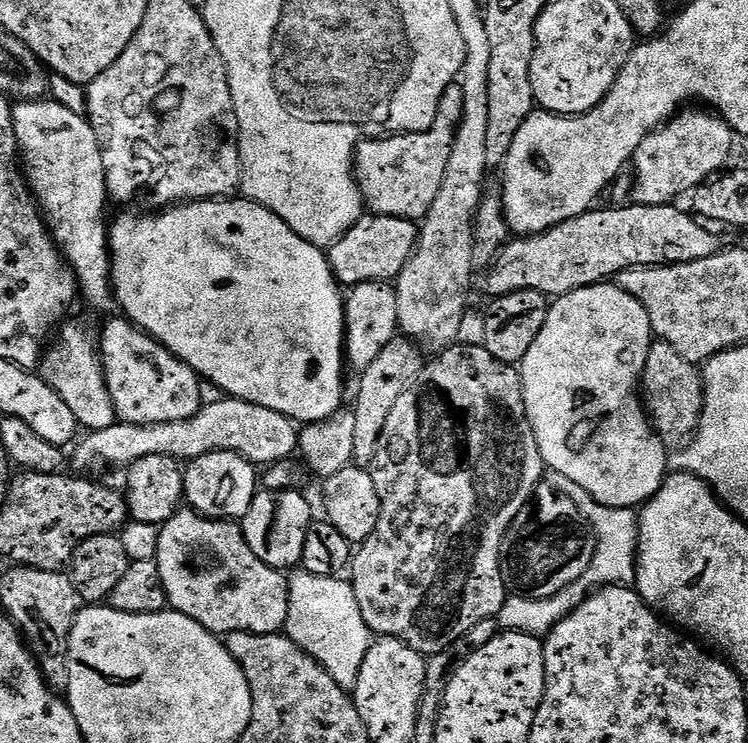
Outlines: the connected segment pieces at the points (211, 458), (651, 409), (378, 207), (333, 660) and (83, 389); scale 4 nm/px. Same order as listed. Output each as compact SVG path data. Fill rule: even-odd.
M207 452L196 460L187 461L184 471L184 500L187 507L213 520L239 521L256 497L257 465L237 452Z
M653 343L644 367L642 399L649 421L664 447L669 450L683 448L700 429L704 413L704 377L701 369L682 358L674 346Z
M459 83L451 84L442 98L436 121L426 131L397 132L360 143L354 157L354 171L369 213L413 222L423 221L442 190L463 114L464 95Z
M296 570L287 577L288 581L288 617L283 626L283 631L298 645L302 650L306 650L308 654L314 657L327 670L332 678L345 690L355 689L358 682L358 670L362 670L362 658L366 658L366 654L370 650L374 633L366 626L366 618L362 618L362 610L358 610L358 598L354 598L354 590L351 583L347 579L339 576L319 576L318 574L310 574L303 570Z
M69 319L59 329L55 337L56 345L54 345L54 340L51 347L45 351L38 365L38 372L45 382L59 394L62 402L70 406L70 411L74 413L77 425L81 429L88 432L106 430L111 424L117 423L118 417L108 389L108 379L104 373L98 332L97 329L95 332L90 325L83 324L80 320L71 320Z

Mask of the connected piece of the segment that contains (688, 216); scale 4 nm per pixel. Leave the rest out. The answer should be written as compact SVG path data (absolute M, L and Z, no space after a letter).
M675 203L629 204L629 208L597 207L536 236L509 239L496 263L487 269L484 288L489 297L518 290L538 290L549 298L565 296L591 284L611 281L631 268L698 262L729 247L727 231L709 226L691 211L676 208L680 206Z

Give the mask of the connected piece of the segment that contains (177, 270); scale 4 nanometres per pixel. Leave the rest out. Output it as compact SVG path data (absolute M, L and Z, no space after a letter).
M221 198L218 200L193 200L175 206L169 206L163 210L157 211L152 216L139 216L138 213L132 212L136 210L124 210L120 217L110 224L110 251L112 253L112 285L114 287L114 295L117 299L118 308L127 319L131 320L137 328L144 329L148 335L163 345L164 348L173 352L178 359L186 366L190 366L195 370L197 376L208 380L216 388L221 388L225 397L233 400L245 400L251 404L258 406L266 406L266 410L274 410L278 414L288 416L290 419L299 422L301 425L316 424L319 420L329 420L331 416L335 416L341 411L344 400L344 368L346 369L346 329L344 326L344 302L345 293L342 291L342 285L337 280L336 275L332 272L332 267L328 264L328 257L325 249L314 246L310 242L306 242L306 238L302 238L298 234L294 234L294 230L290 230L290 226L286 226L286 222L282 222L282 218L278 218L278 214L274 214L266 206L255 204L254 201L247 198Z

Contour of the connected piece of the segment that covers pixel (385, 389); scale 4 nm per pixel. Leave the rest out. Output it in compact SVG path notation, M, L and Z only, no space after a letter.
M397 338L390 342L359 373L360 389L356 392L354 405L354 454L353 461L360 466L371 465L376 458L376 451L382 438L382 430L386 426L386 418L390 418L390 410L394 410L394 402L402 398L402 394L418 378L424 369L426 356L423 356L421 345L411 338Z

